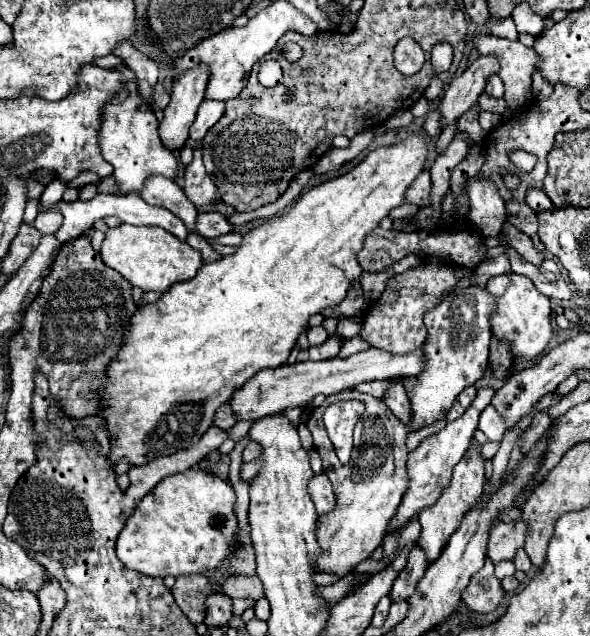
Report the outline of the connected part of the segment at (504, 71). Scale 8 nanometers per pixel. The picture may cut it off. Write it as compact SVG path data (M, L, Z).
M496 35L476 37L474 47L482 55L494 55L500 63L498 75L506 87L504 101L508 105L502 117L510 119L512 115L518 115L520 109L524 109L532 99L532 83L528 83L528 77L532 75L532 69L538 61L534 51L524 47L520 41L508 41Z

